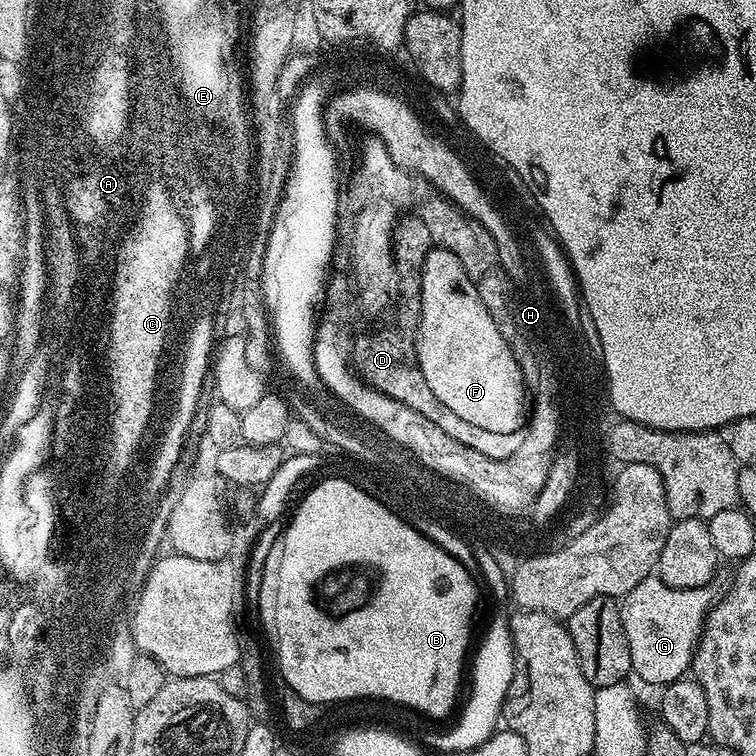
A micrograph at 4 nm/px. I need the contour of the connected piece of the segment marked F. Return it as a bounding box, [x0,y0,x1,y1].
[414,246,526,434]

